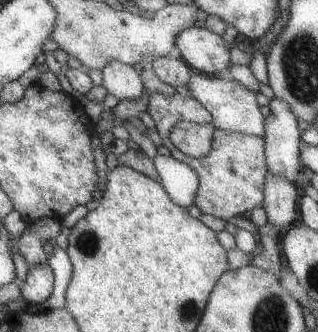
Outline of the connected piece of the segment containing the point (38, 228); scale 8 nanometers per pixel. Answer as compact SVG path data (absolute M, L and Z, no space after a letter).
M43 218L28 224L18 240L18 249L28 268L38 264L48 264L49 257L42 243L58 236L61 230L61 220L55 218Z

